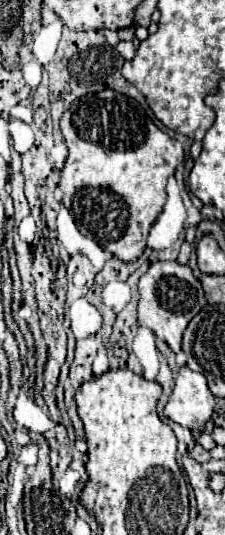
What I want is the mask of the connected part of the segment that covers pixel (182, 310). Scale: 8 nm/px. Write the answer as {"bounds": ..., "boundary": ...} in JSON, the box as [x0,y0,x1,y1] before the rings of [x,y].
{"bounds":[138,262,206,354],"boundary":[[[154,262],[148,272],[138,282],[138,324],[150,328],[156,338],[164,340],[174,354],[182,350],[182,334],[188,322],[202,310],[206,304],[202,284],[194,278],[190,266],[178,262]]]}

